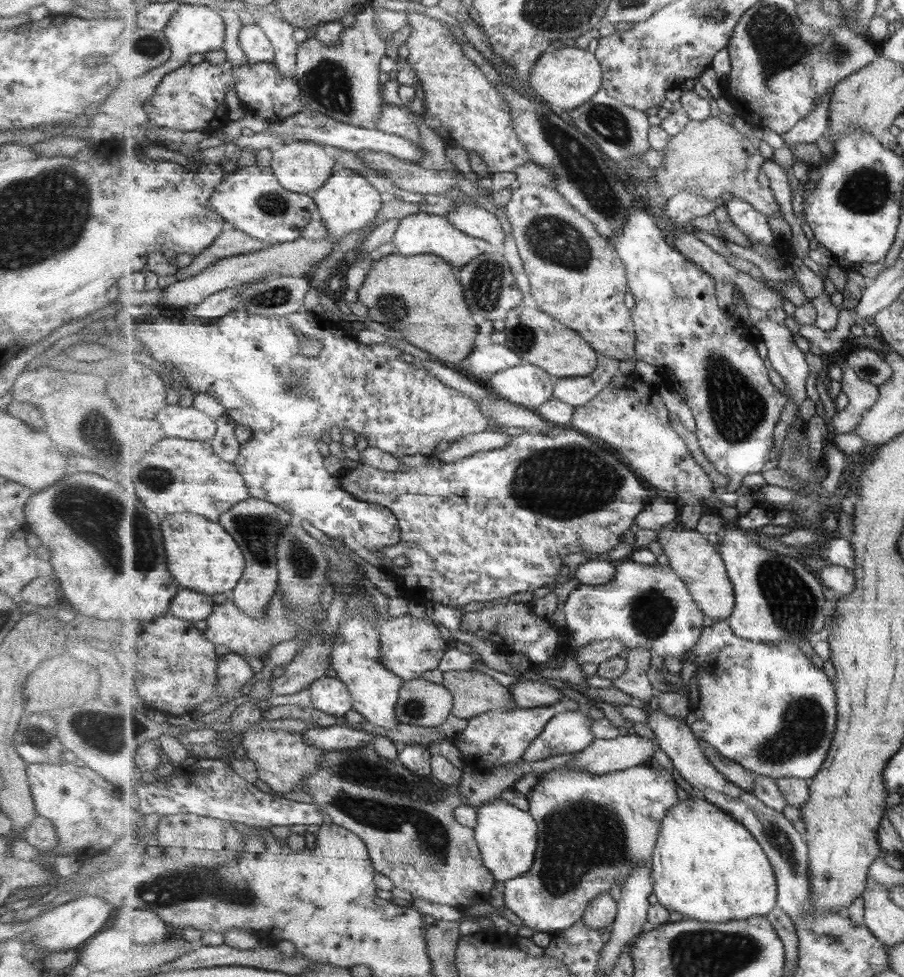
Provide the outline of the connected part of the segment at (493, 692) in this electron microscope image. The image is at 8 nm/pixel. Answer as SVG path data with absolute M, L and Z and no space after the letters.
M471 669L449 671L442 682L454 696L452 714L471 720L475 716L495 709L515 709L511 689L488 673Z

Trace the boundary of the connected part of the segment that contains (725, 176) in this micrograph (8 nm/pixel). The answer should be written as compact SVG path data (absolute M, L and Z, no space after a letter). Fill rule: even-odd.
M720 116L703 121L690 120L681 134L671 138L662 150L662 156L664 162L654 168L654 176L665 198L673 198L682 190L694 190L705 199L718 202L728 192L734 198L747 200L753 208L769 217L784 218L774 192L770 188L763 188L757 180L767 160L761 156L757 143L739 134L733 126L723 122Z

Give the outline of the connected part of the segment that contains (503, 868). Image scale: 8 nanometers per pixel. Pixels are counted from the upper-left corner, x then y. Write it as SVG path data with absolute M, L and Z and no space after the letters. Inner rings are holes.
M500 798L486 803L477 810L479 824L474 830L484 865L497 881L503 883L527 874L536 862L536 854L540 846L540 830L536 818L531 812L525 812Z

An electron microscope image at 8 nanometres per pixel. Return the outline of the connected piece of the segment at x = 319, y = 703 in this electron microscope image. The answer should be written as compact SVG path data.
M325 675L310 688L312 705L336 717L344 717L354 709L354 698L347 685L339 677Z

